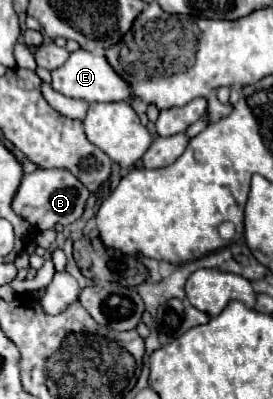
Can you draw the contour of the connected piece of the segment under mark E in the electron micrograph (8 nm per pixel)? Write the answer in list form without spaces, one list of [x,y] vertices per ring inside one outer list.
[[[88,50],[72,52],[64,66],[52,70],[50,86],[68,98],[82,98],[86,102],[116,102],[126,100],[130,96],[128,86],[124,86],[124,80],[108,66],[106,58],[102,54],[92,54]]]

